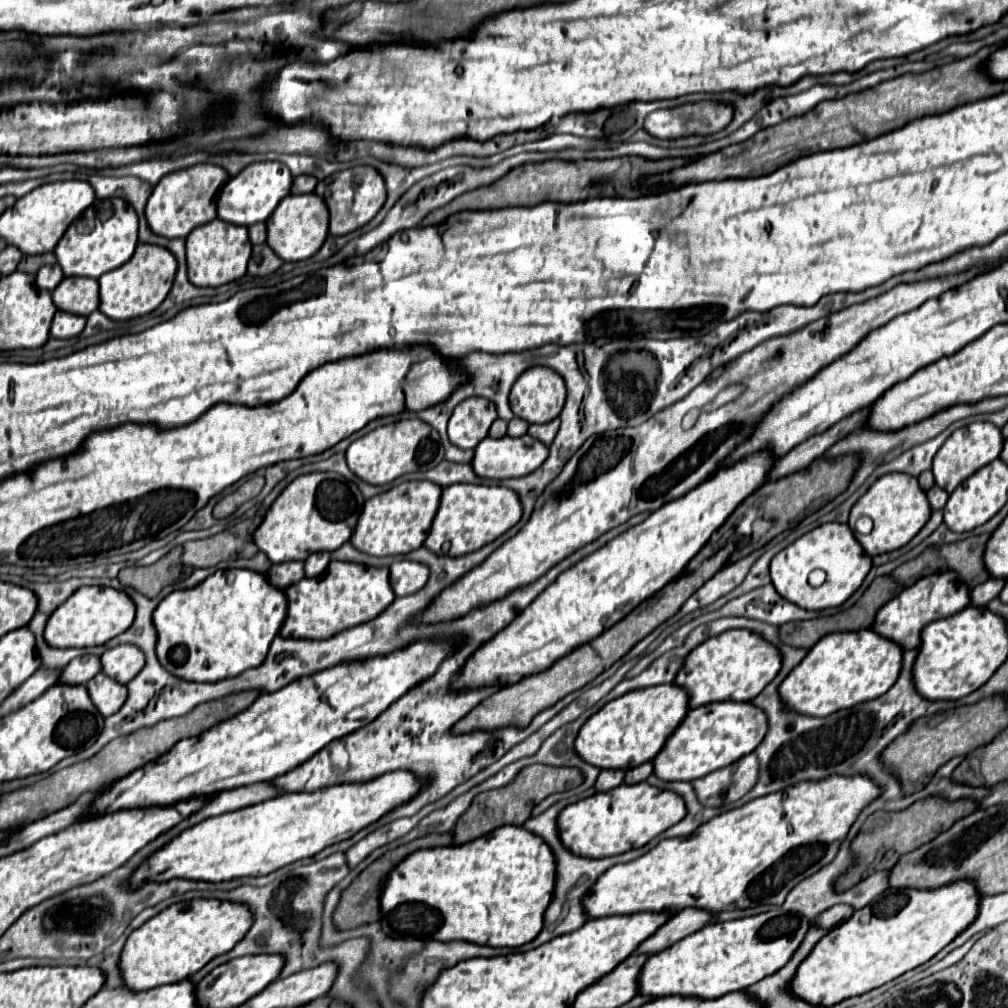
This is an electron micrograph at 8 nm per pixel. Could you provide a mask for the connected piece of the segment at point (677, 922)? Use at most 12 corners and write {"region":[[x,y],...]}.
{"region":[[678,911],[634,955],[658,953],[708,925],[712,915]]}

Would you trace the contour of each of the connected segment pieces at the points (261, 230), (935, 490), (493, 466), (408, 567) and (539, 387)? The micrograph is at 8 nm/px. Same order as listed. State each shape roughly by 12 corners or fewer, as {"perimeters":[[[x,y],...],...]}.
{"perimeters":[[[264,223],[248,229],[248,237],[254,245],[266,243]],[[938,485],[926,491],[932,509],[942,509],[948,493]],[[486,437],[472,471],[484,479],[524,477],[548,455],[544,443]],[[414,561],[390,565],[396,597],[410,595],[426,583],[426,565]],[[526,369],[510,407],[528,423],[548,423],[564,407],[564,379]]]}

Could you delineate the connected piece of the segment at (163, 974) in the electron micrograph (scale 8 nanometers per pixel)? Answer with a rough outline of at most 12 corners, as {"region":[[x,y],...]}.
{"region":[[194,899],[130,933],[122,983],[184,981],[246,935],[250,911]]}

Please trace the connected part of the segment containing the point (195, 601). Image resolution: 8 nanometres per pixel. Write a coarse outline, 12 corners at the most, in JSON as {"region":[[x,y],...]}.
{"region":[[250,569],[172,591],[156,655],[184,681],[266,659],[286,595]]}

